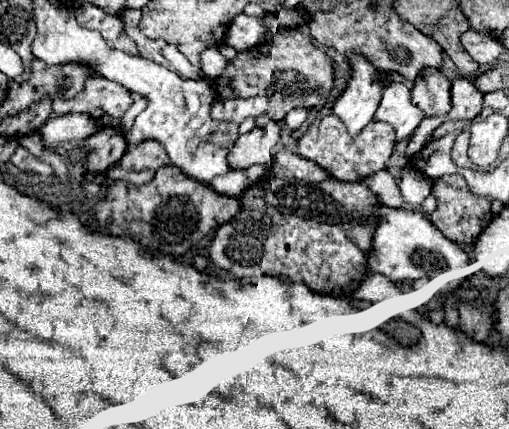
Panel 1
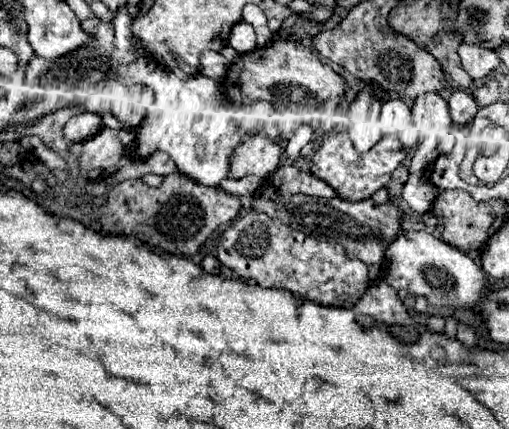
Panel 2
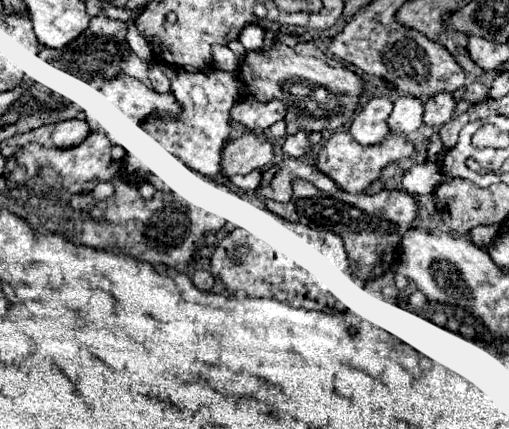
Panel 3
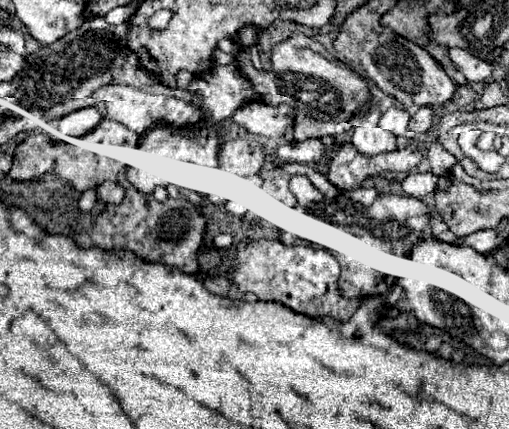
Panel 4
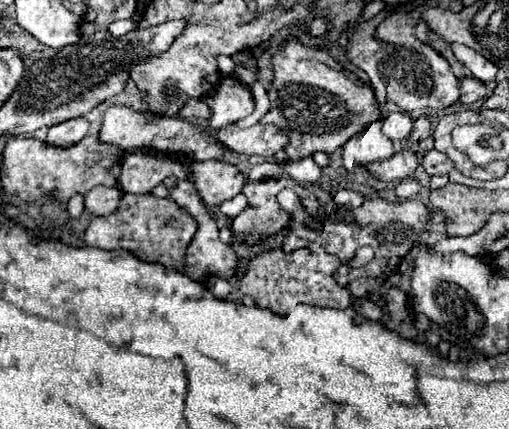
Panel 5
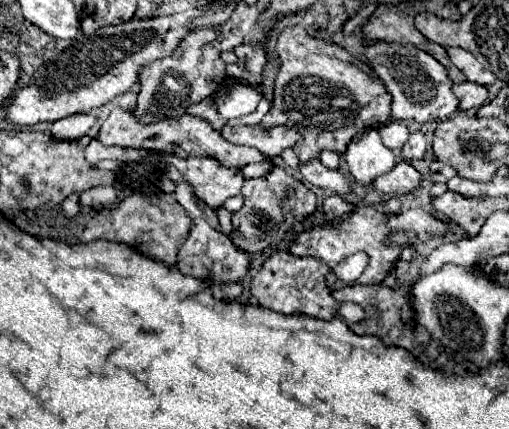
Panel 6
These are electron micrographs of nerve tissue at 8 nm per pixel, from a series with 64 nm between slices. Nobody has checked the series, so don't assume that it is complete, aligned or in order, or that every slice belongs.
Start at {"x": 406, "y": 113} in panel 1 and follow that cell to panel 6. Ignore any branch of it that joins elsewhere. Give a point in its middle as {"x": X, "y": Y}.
{"x": 395, "y": 135}

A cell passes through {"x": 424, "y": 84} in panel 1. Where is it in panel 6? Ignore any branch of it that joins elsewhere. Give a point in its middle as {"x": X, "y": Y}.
{"x": 416, "y": 149}

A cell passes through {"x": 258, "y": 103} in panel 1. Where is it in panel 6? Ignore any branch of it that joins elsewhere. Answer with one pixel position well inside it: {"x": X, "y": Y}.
{"x": 272, "y": 142}

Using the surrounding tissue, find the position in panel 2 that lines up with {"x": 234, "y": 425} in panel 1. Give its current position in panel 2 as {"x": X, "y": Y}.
{"x": 233, "y": 409}

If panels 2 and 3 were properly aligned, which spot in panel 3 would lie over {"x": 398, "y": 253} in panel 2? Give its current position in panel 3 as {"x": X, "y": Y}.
{"x": 401, "y": 242}

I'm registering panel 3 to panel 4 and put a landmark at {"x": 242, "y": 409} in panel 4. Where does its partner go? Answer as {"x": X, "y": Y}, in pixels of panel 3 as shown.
{"x": 231, "y": 415}

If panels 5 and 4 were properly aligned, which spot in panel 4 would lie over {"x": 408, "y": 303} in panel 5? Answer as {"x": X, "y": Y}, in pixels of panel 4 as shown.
{"x": 407, "y": 316}

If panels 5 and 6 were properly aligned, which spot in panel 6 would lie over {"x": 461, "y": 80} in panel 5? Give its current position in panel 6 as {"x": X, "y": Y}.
{"x": 458, "y": 86}

